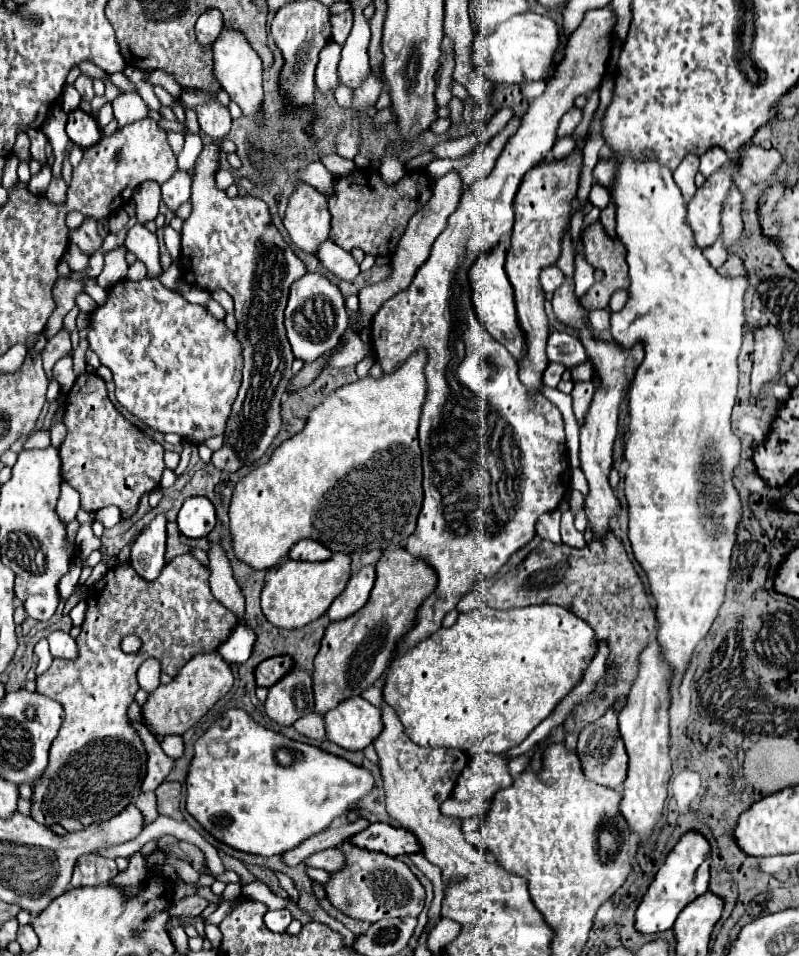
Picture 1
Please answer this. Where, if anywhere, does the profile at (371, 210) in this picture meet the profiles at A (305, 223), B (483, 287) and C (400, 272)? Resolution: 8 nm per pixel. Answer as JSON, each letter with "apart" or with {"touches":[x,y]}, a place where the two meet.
{"A":{"touches":[330,219]},"B":"apart","C":{"touches":[411,216]}}

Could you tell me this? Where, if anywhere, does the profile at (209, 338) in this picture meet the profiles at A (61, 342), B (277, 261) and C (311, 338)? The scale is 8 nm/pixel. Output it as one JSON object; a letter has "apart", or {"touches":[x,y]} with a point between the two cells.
{"A":"apart","B":{"touches":[240,381]},"C":"apart"}

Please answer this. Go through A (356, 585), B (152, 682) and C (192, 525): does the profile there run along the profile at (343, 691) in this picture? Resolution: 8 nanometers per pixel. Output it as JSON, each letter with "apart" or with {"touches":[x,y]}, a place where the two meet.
{"A":{"touches":[365,602]},"B":"apart","C":"apart"}

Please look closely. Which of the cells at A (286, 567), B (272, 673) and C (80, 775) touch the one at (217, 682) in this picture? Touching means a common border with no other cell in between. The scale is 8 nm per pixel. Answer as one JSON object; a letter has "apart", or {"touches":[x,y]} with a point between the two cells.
{"A":"apart","B":"apart","C":{"touches":[192,657]}}

